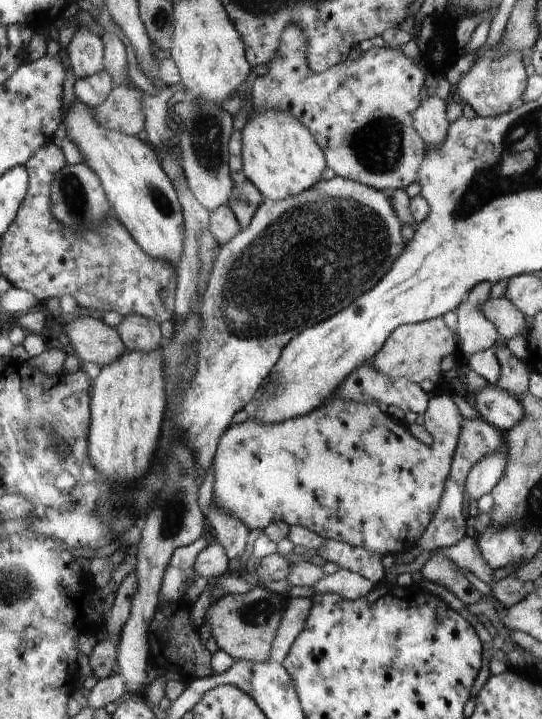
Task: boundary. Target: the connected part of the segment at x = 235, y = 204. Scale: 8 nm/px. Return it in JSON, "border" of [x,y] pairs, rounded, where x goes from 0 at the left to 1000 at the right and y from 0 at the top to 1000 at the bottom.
{"border":[[[428,236],[426,245],[432,261],[428,261],[428,270],[421,275],[419,287],[432,295],[441,317],[446,320],[461,312],[487,275],[446,238]]]}

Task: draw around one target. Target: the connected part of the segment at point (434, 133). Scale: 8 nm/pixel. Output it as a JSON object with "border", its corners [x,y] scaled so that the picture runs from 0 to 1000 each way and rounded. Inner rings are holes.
{"border":[[[792,134],[764,157],[764,175],[786,202],[806,203],[819,196],[828,178],[823,152],[808,134]]]}

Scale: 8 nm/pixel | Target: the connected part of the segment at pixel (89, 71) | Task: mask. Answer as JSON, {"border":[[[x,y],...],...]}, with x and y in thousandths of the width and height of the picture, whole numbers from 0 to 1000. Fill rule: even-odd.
{"border":[[[144,36],[125,70],[131,95],[137,95],[142,111],[194,97],[192,61],[162,39]]]}

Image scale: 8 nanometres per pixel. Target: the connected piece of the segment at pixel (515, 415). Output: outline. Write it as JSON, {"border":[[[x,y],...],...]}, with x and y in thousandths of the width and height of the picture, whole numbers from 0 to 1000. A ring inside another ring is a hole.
{"border":[[[911,533],[865,549],[865,555],[880,576],[923,601],[941,599],[965,581],[956,554],[919,540]]]}

